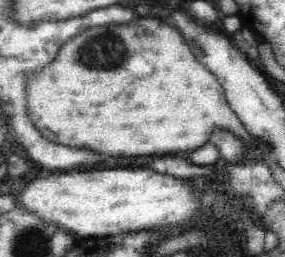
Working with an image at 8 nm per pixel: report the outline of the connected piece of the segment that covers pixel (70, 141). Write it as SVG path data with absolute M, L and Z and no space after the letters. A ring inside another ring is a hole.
M136 17L136 21L110 23L109 25L90 27L81 31L78 35L71 37L67 43L64 43L52 64L43 67L36 74L31 74L31 77L27 80L27 88L24 90L26 90L28 114L36 130L40 131L46 139L52 139L54 143L64 143L68 147L84 147L84 149L92 149L96 153L122 155L122 157L130 157L130 155L164 155L164 153L180 153L180 151L186 153L186 151L194 151L194 149L202 147L208 141L208 137L210 137L210 133L214 129L231 131L234 135L240 136L246 144L249 142L250 148L255 146L255 143L253 143L254 138L244 128L240 119L237 119L236 113L229 107L219 80L202 63L196 61L196 57L192 55L191 48L184 41L182 34L169 24L158 24L158 19L148 19L148 17L138 19Z

